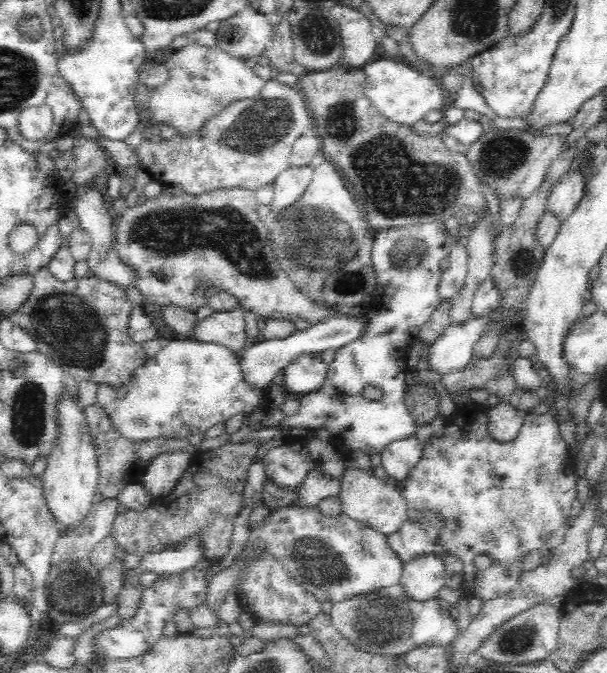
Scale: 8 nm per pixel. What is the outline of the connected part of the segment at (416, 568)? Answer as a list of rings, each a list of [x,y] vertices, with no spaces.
[[[430,554],[403,564],[399,584],[409,599],[424,602],[439,597],[446,581],[443,562],[434,554]]]

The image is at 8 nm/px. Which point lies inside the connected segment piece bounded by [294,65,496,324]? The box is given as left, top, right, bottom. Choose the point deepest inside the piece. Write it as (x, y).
(398, 178)

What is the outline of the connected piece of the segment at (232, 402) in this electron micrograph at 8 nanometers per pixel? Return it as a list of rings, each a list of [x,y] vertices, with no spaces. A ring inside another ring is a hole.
[[[190,338],[169,341],[120,386],[99,384],[96,401],[100,408],[104,409],[108,420],[112,421],[112,429],[116,429],[120,437],[138,442],[158,440],[162,437],[187,439],[192,434],[207,436],[213,426],[224,425],[228,419],[238,414],[245,418],[255,411],[269,410],[267,390],[254,390],[246,385],[240,371],[240,359],[235,351],[216,343],[194,341]]]

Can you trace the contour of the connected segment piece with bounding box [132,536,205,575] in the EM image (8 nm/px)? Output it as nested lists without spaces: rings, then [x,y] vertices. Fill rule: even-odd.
[[[196,536],[196,538],[182,542],[182,546],[178,546],[178,548],[166,548],[164,552],[148,554],[141,558],[141,563],[133,568],[134,572],[132,573],[138,573],[138,575],[144,574],[144,572],[152,572],[157,575],[180,574],[180,572],[205,561],[200,557],[203,554],[200,544],[201,540]]]

